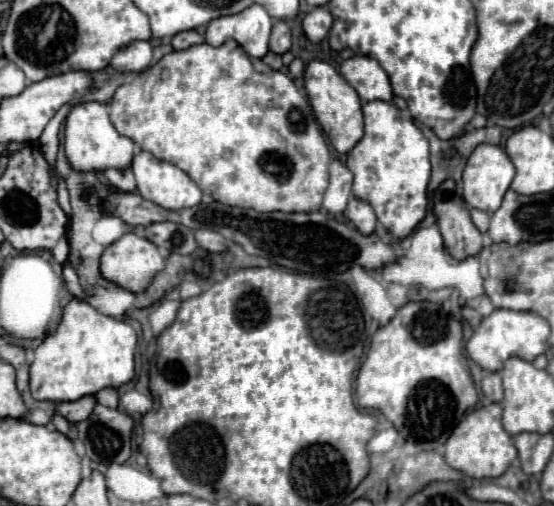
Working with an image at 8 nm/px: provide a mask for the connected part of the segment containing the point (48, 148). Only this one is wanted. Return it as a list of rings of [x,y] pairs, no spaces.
[[[72,102],[62,106],[62,110],[58,110],[58,114],[54,114],[54,118],[48,122],[48,126],[44,128],[44,132],[40,136],[42,154],[44,154],[46,162],[50,162],[50,170],[54,170],[54,174],[56,174],[54,162],[56,162],[56,152],[58,152],[58,128],[70,110],[72,110]]]

